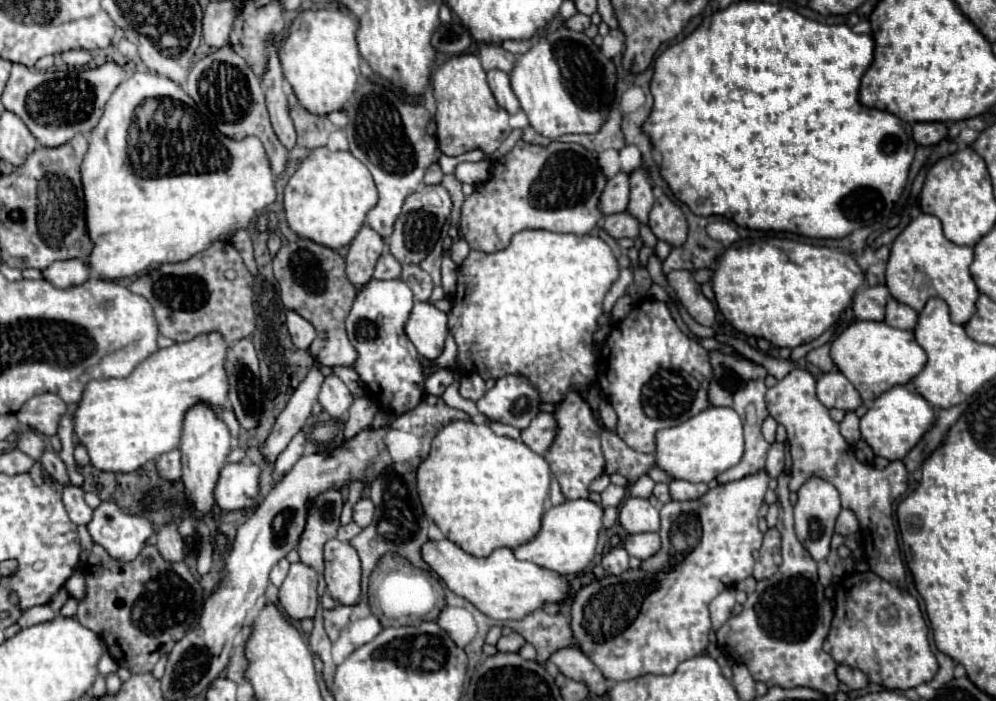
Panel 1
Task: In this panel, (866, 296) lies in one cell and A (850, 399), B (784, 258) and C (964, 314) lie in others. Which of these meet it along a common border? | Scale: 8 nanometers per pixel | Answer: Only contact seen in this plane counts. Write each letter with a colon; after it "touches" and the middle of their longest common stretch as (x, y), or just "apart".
A: apart
B: touches (854, 294)
C: touches (886, 289)

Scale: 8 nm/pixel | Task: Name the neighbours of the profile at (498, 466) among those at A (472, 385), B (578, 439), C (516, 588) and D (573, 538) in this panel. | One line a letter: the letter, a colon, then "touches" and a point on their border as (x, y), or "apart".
A: apart
B: touches (548, 464)
C: touches (475, 555)
D: touches (537, 530)

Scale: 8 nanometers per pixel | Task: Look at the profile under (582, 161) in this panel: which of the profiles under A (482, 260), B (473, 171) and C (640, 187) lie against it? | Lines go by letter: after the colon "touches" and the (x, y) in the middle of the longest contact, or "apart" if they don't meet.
A: touches (530, 229)
B: touches (488, 177)
C: apart

